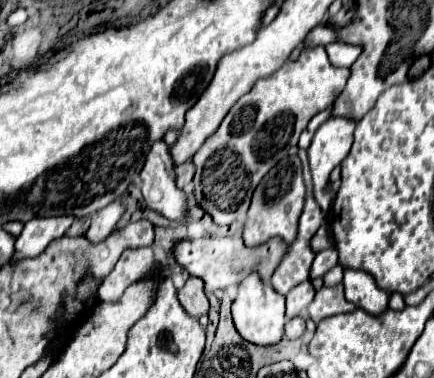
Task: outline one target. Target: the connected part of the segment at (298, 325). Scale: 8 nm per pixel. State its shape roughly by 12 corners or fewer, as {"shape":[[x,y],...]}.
{"shape":[[304,316],[286,322],[284,336],[288,340],[304,334]]}

